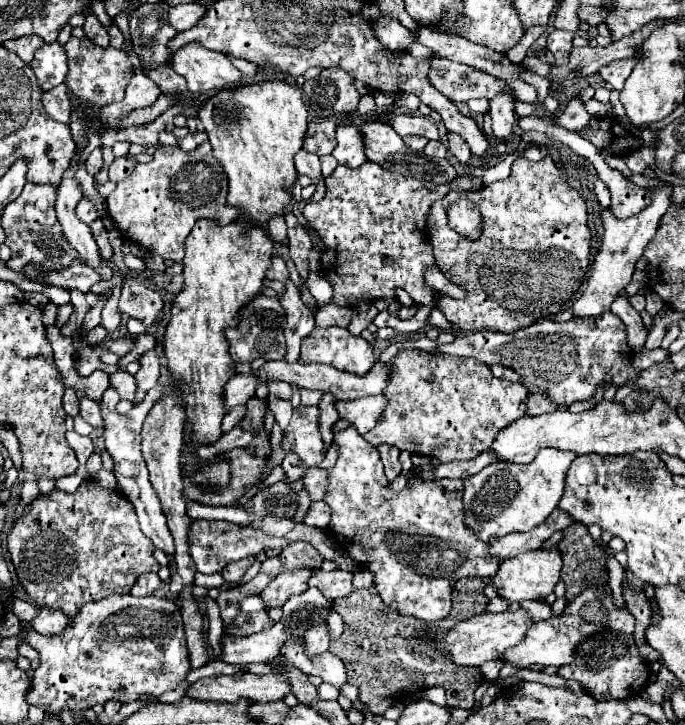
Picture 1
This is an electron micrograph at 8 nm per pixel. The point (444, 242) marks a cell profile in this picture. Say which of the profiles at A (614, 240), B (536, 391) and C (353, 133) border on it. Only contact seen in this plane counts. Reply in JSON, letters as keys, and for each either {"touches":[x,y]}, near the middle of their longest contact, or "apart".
{"A":{"touches":[589,266]},"B":{"touches":[507,333]},"C":"apart"}

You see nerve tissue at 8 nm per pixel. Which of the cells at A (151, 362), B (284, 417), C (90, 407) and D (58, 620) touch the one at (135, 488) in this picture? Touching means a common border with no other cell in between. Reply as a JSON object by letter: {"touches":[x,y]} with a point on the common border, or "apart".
{"A":{"touches":[145,394]},"B":"apart","C":{"touches":[103,417]},"D":"apart"}

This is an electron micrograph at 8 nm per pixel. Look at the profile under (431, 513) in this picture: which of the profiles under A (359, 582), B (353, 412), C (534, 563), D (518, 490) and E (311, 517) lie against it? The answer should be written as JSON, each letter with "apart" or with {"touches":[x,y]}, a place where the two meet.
{"A":{"touches":[371,572]},"B":{"touches":[357,430]},"C":{"touches":[495,571]},"D":{"touches":[464,518]},"E":{"touches":[331,512]}}

